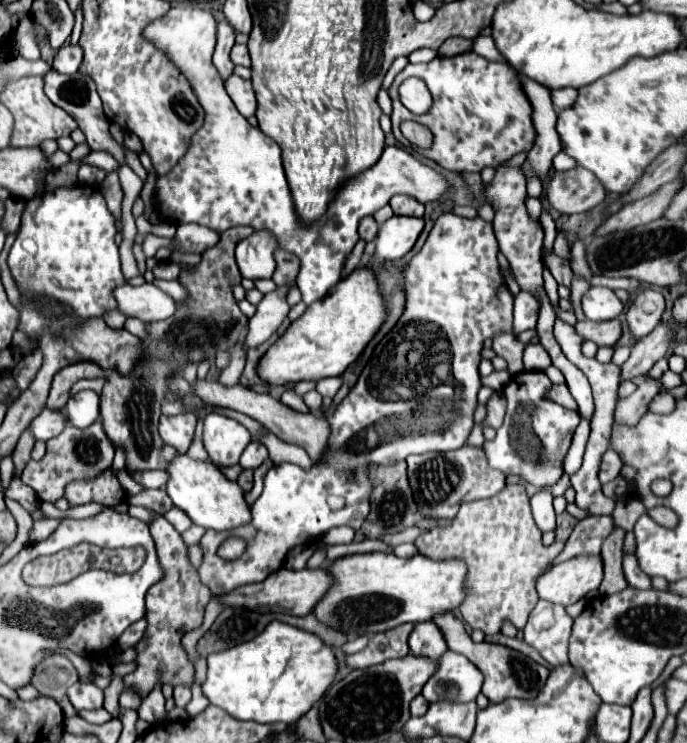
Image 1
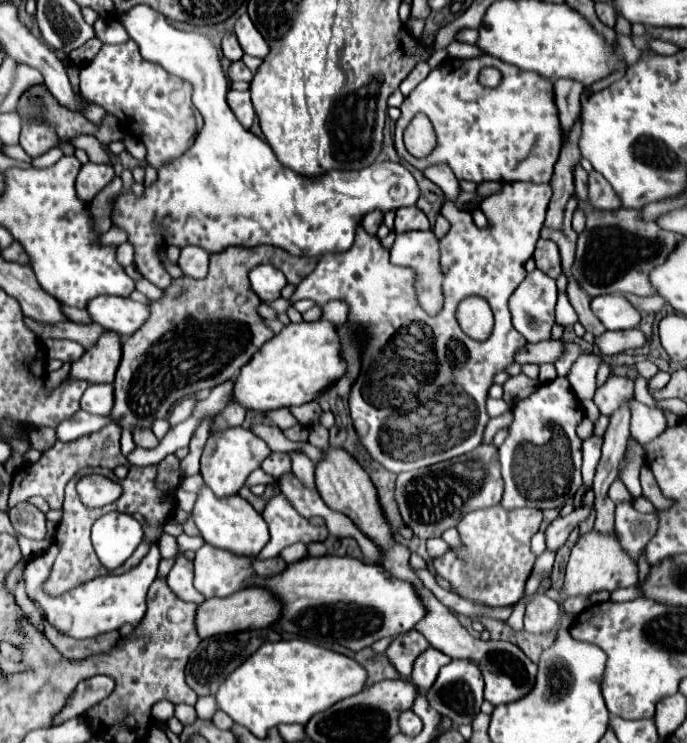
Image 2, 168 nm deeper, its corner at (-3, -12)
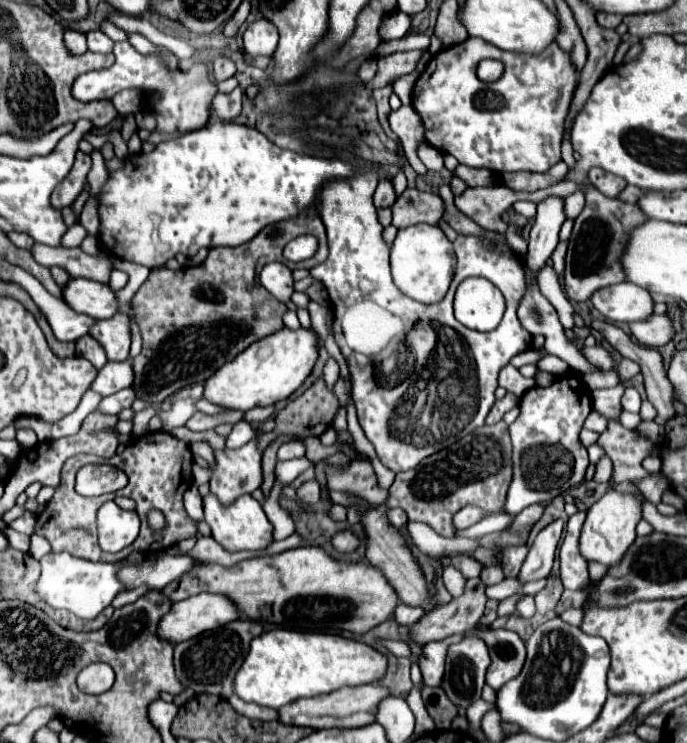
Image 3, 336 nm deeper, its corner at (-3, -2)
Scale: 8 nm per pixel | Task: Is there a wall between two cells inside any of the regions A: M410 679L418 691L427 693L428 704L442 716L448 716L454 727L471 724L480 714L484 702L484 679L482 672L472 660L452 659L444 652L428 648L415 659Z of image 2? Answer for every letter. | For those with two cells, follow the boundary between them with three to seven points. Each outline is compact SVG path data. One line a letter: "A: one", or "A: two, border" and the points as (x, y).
A: two, border (451, 658), (440, 668), (434, 682), (426, 692)

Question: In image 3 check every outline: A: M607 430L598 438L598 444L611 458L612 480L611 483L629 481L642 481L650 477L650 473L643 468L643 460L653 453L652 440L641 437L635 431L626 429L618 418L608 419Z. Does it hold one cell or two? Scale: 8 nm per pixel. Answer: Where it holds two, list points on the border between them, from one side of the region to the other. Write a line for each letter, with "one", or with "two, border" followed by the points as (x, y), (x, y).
A: one

